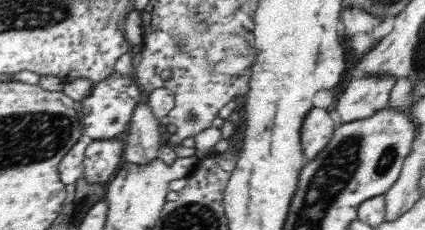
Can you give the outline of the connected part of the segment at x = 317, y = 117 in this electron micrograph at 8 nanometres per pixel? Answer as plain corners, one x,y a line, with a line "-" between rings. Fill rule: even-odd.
313,107
303,119
300,140
307,161
323,150
335,133
335,121
329,116
329,110

